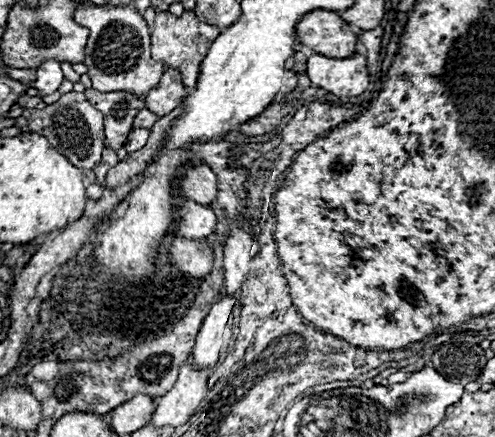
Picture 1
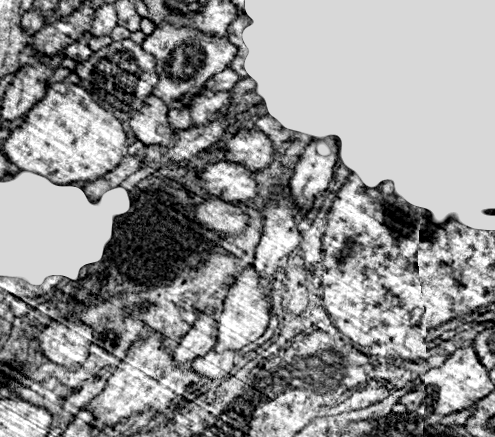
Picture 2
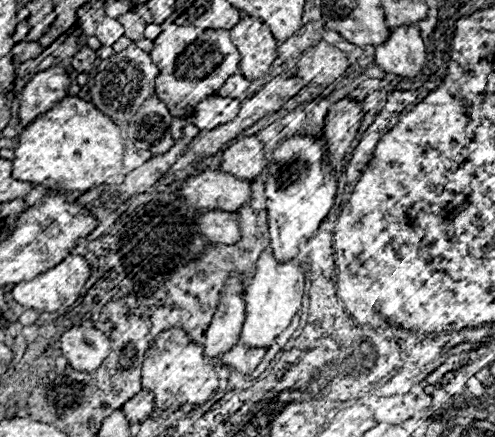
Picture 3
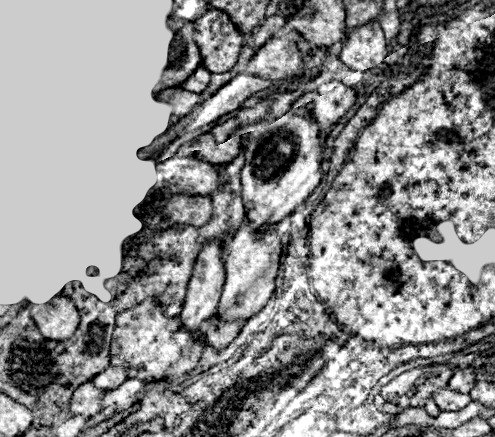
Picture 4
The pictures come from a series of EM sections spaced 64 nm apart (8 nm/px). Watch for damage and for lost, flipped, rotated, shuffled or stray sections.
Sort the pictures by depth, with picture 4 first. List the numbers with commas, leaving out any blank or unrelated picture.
4, 3, 2, 1

